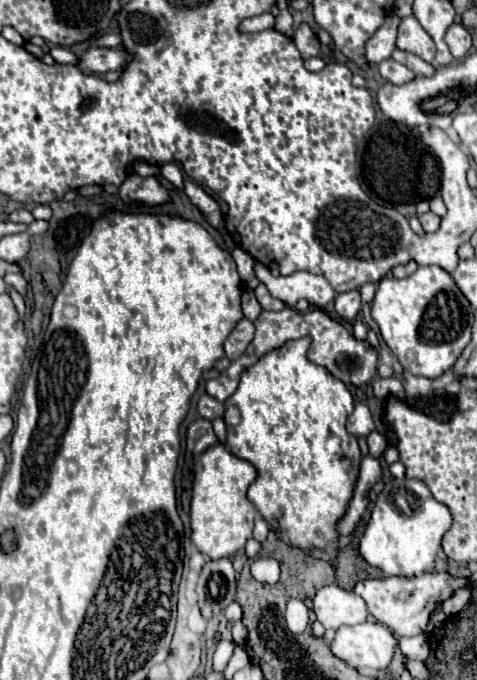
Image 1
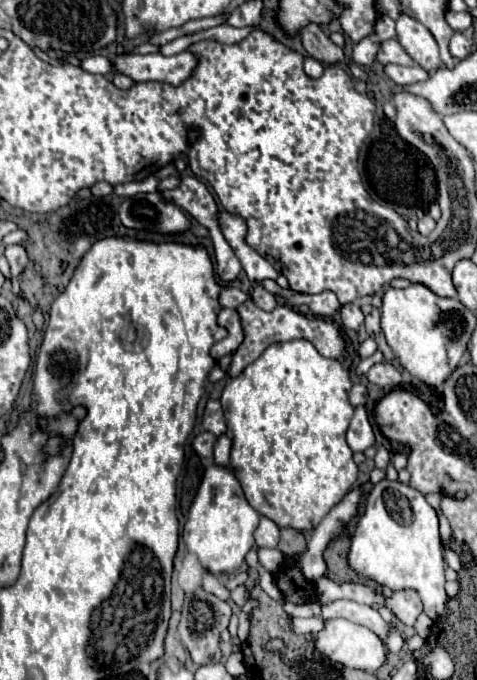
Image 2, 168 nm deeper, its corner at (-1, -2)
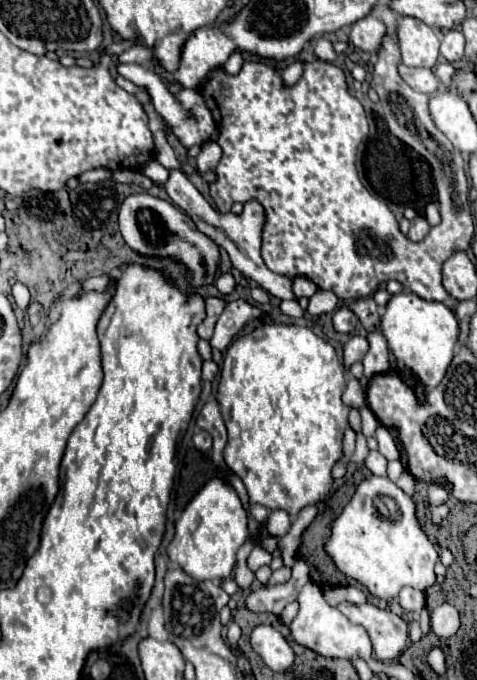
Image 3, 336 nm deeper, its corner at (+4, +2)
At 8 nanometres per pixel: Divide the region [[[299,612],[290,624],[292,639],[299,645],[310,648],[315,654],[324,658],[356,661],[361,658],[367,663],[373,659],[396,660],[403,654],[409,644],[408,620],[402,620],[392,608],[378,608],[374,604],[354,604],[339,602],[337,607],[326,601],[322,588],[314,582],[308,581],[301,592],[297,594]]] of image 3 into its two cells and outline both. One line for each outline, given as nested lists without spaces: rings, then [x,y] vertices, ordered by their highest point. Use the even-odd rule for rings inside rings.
[[[308,581],[301,592],[297,594],[299,612],[290,624],[292,639],[299,645],[310,648],[315,654],[320,654],[324,658],[343,659],[356,661],[361,658],[367,663],[372,663],[374,659],[373,645],[370,636],[362,625],[349,622],[344,614],[340,613],[339,607],[329,604],[322,588],[314,582]]]
[[[339,602],[339,610],[349,622],[362,625],[367,630],[372,645],[373,655],[382,663],[396,660],[409,644],[408,620],[402,620],[392,608],[378,608],[374,604],[354,604]]]

